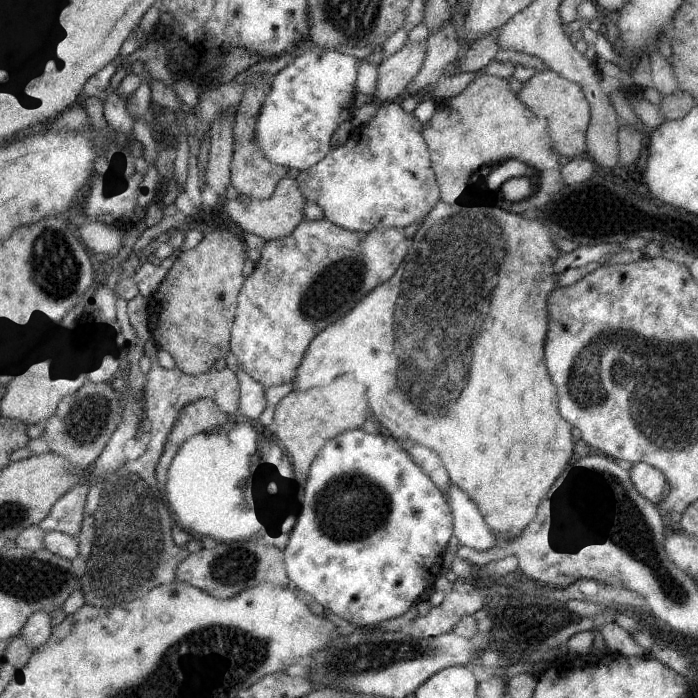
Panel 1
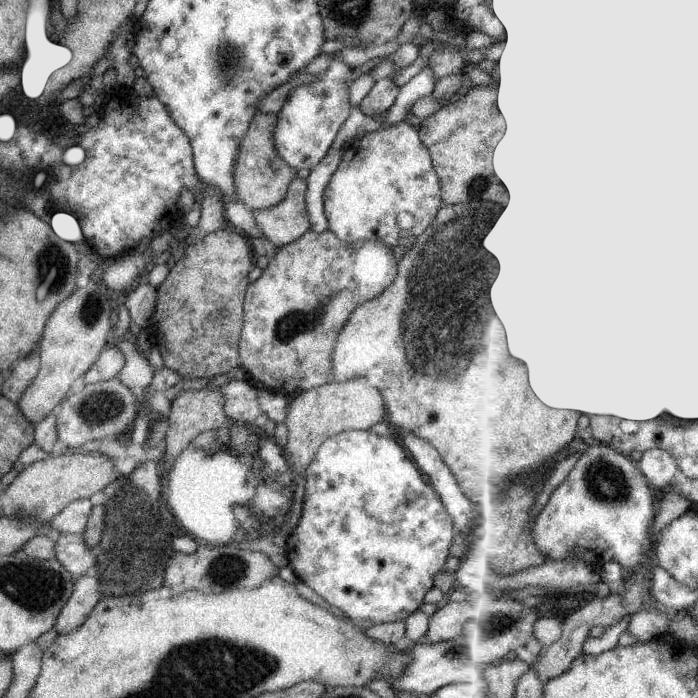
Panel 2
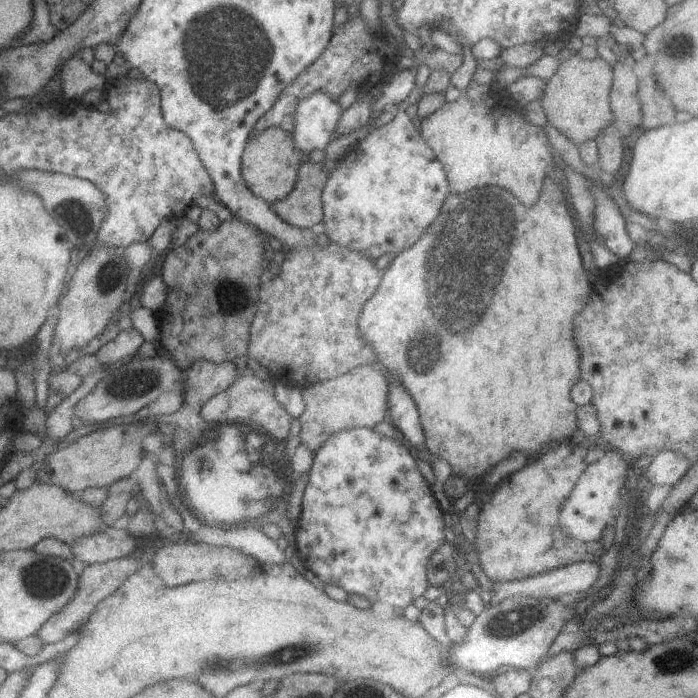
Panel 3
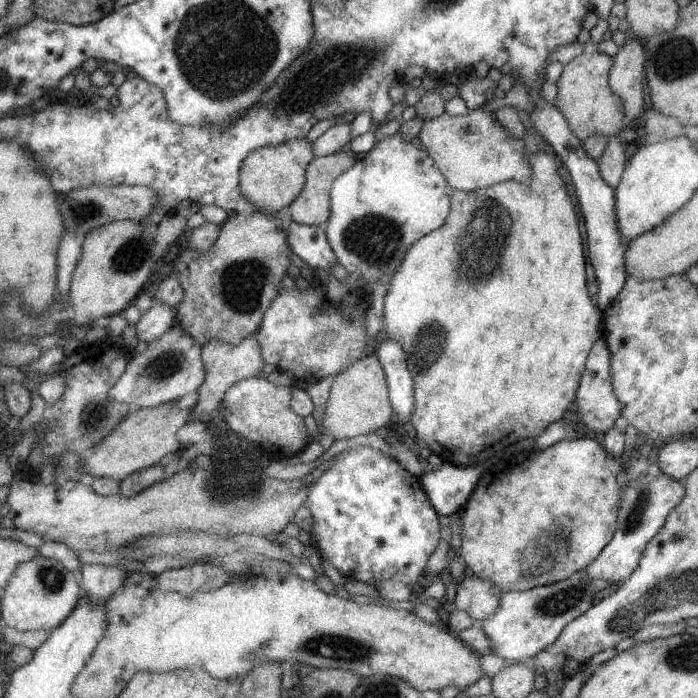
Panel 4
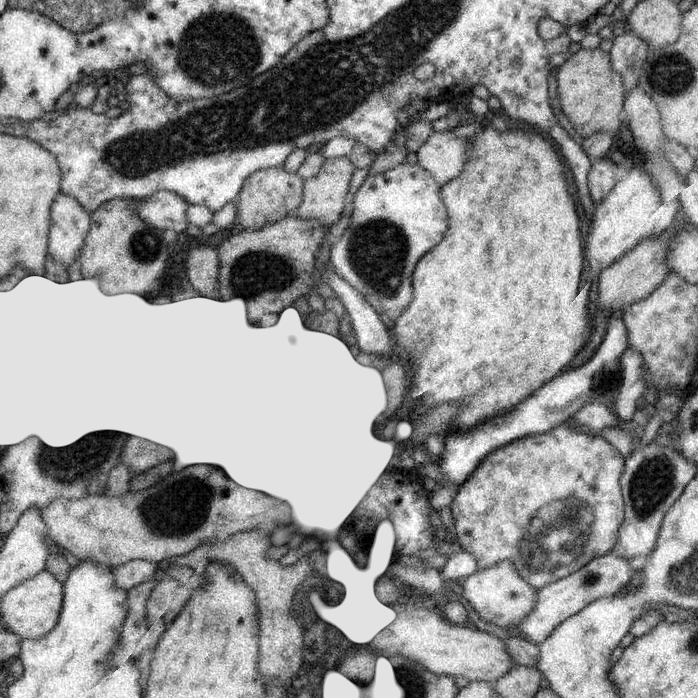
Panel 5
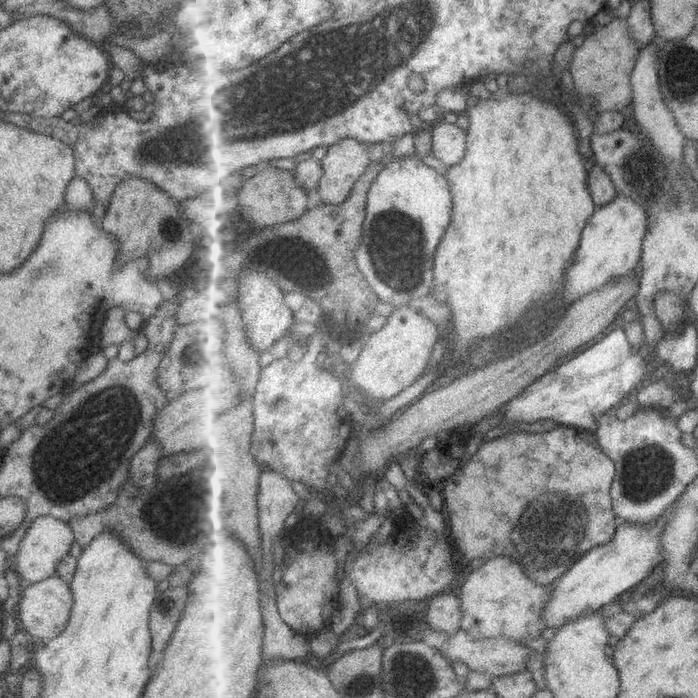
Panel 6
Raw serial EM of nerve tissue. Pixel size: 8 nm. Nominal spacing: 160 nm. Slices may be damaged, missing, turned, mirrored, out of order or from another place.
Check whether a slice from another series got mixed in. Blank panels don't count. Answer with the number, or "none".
none

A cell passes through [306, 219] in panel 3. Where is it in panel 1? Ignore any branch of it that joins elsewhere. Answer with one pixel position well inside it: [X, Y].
[273, 219]

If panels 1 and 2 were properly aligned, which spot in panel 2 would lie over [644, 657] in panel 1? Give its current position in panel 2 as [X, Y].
[645, 650]

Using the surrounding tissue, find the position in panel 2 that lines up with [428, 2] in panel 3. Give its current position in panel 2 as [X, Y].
[427, 9]

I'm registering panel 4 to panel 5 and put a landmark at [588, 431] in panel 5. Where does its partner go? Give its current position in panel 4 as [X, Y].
[581, 437]

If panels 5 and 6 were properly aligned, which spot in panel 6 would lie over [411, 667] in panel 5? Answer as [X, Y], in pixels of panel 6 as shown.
[404, 666]

